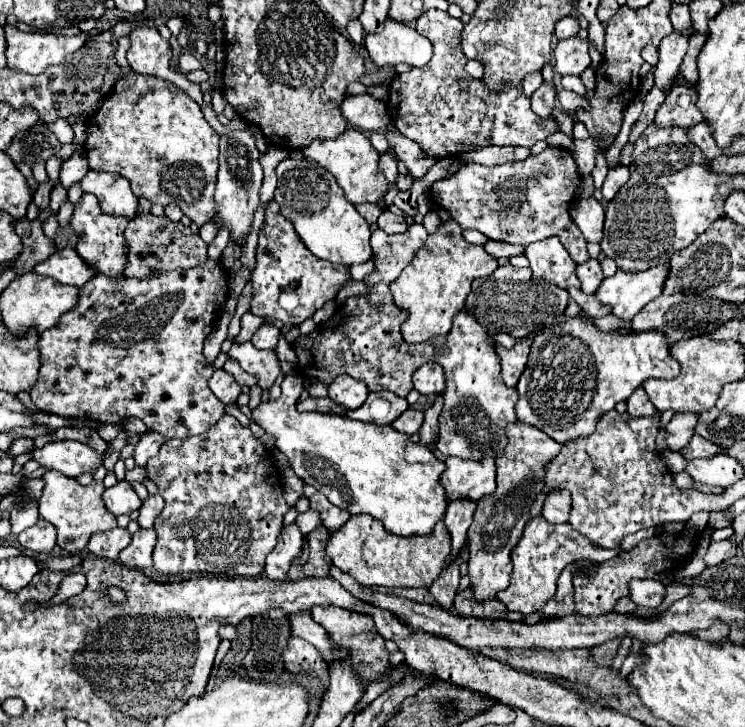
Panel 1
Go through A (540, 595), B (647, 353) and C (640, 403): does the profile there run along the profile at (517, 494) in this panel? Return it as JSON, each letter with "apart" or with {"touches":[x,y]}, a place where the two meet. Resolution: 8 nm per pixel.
{"A":{"touches":[511,559]},"B":{"touches":[540,430]},"C":"apart"}

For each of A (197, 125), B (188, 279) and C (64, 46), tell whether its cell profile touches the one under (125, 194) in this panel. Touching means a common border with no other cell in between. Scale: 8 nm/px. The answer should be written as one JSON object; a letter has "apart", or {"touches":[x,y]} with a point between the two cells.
{"A":{"touches":[117,174]},"B":"apart","C":"apart"}

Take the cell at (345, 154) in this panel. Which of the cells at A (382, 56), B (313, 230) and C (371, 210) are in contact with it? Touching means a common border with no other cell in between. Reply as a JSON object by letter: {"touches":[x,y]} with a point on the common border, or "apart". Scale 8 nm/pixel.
{"A":"apart","B":{"touches":[334,179]},"C":{"touches":[365,202]}}

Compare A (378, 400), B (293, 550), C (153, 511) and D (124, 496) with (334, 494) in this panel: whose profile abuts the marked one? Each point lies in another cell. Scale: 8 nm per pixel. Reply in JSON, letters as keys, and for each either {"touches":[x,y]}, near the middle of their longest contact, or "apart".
{"A":{"touches":[365,421]},"B":"apart","C":"apart","D":"apart"}

